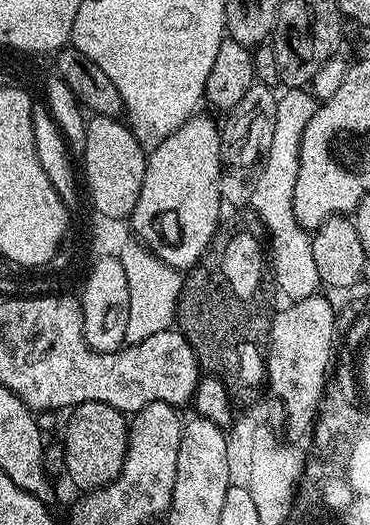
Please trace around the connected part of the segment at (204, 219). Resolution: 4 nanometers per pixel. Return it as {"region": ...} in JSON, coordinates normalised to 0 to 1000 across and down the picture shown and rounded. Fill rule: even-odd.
{"region":[[[522,219],[430,276],[408,278],[384,364],[351,427],[370,453],[459,509],[505,516],[541,499],[597,427],[595,248],[573,223]]]}

